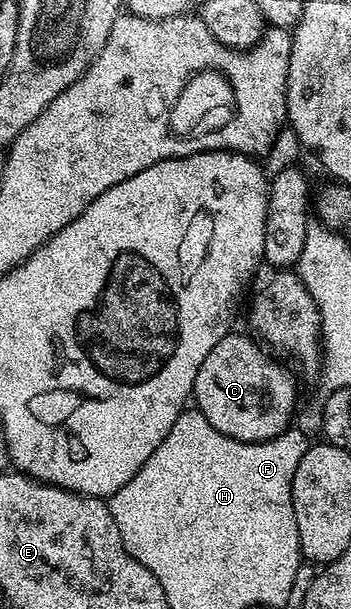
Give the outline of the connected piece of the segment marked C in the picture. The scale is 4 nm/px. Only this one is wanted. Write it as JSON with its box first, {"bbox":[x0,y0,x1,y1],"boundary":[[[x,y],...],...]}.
{"bbox":[191,335,297,443],"boundary":[[[252,335],[224,336],[219,346],[215,346],[215,350],[211,350],[207,358],[203,358],[203,366],[199,366],[199,374],[195,374],[191,400],[196,411],[201,412],[203,418],[207,418],[207,422],[211,422],[215,430],[219,430],[219,434],[227,434],[236,440],[259,443],[275,438],[290,427],[289,419],[292,418],[293,407],[297,404],[297,380],[280,362],[282,363],[276,355],[266,351]]]}

